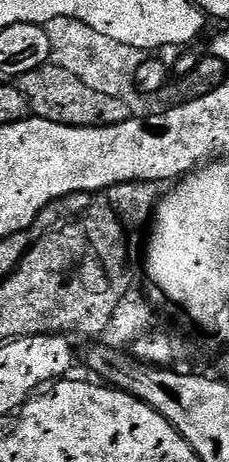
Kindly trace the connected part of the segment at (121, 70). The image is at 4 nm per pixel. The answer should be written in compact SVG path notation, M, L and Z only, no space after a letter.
M56 17L44 26L49 39L49 64L74 73L84 85L99 93L118 97L129 94L137 69L148 58L146 51L123 45L75 18Z

